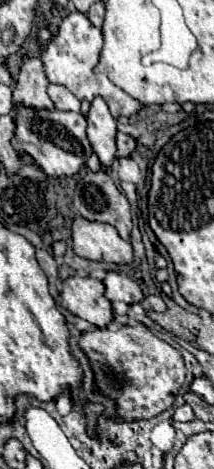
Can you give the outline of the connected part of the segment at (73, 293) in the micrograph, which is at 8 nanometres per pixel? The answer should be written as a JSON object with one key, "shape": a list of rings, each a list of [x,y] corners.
{"shape":[[[69,276],[63,280],[61,306],[71,314],[105,328],[113,320],[111,302],[105,298],[105,286],[91,276]]]}

